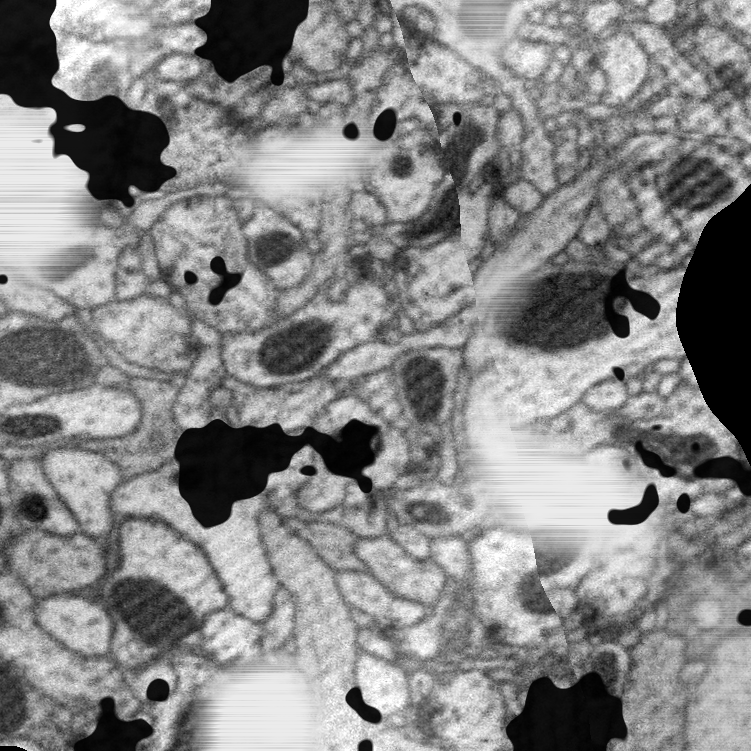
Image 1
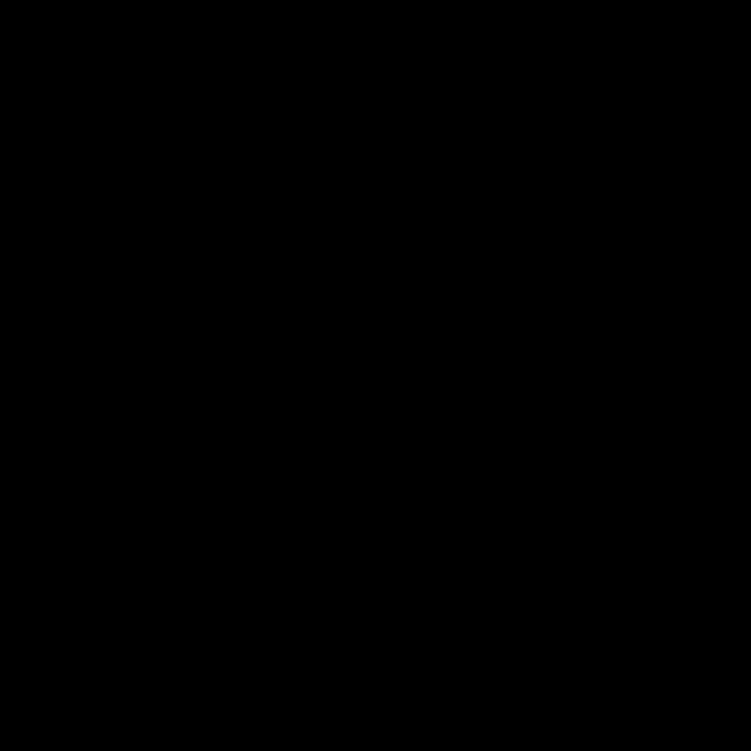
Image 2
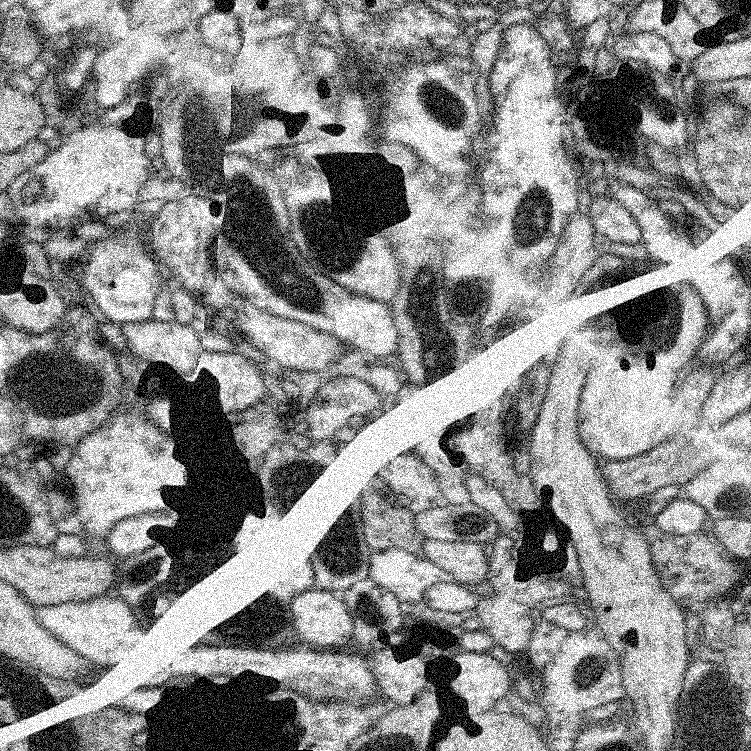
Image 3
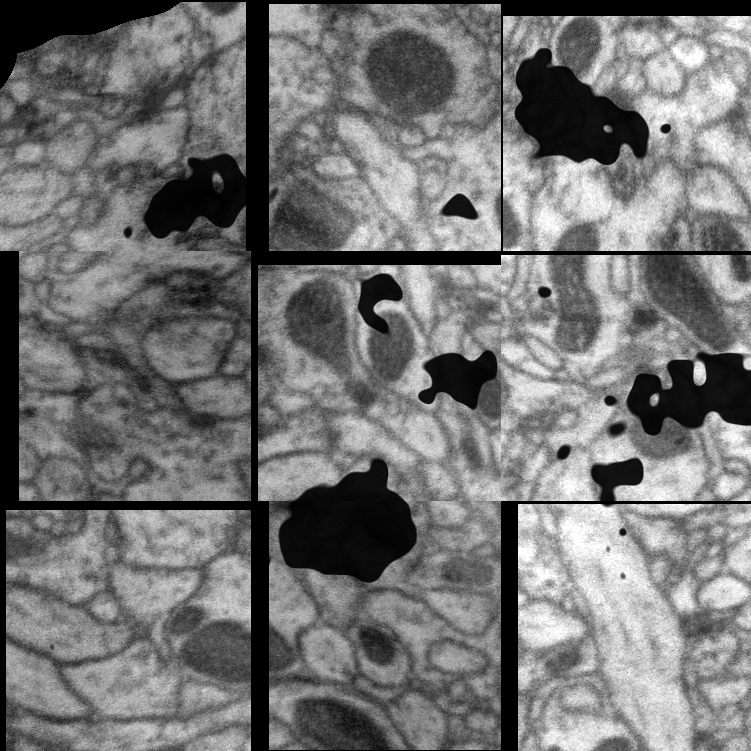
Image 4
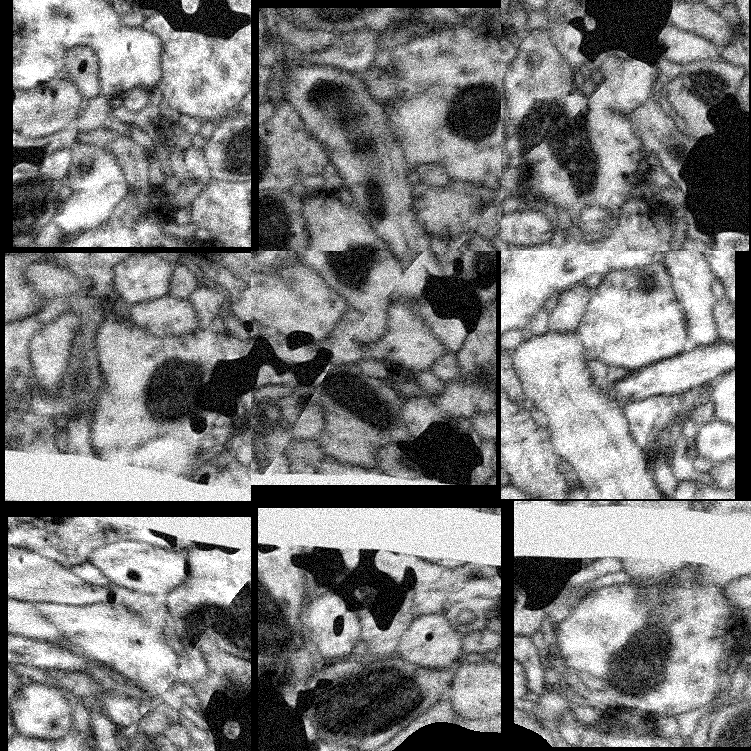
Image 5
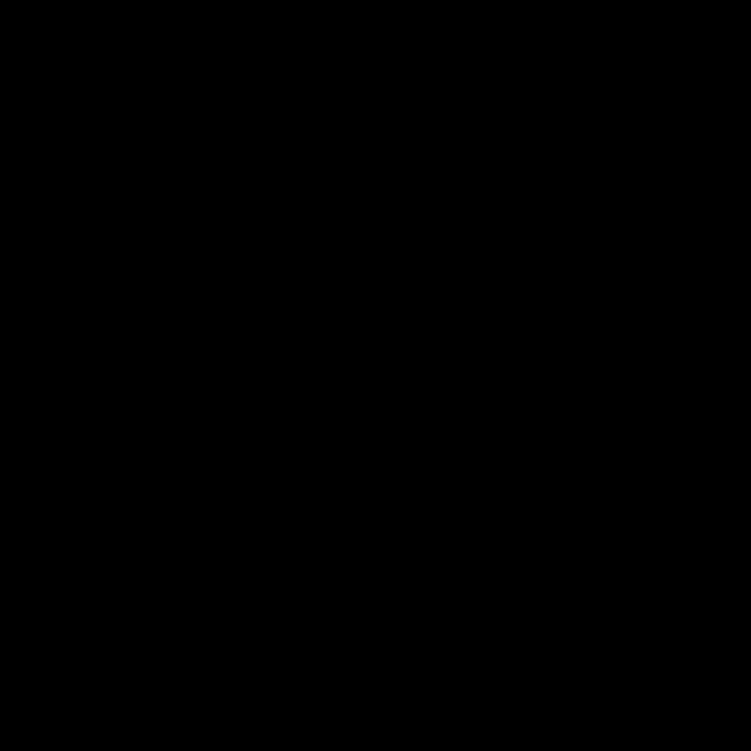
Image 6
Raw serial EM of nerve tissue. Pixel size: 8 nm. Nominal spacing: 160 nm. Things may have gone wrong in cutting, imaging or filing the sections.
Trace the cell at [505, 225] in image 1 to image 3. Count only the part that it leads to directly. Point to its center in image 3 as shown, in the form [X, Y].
[577, 251]

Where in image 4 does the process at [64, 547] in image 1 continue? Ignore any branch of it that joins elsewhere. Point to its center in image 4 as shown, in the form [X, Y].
[71, 634]

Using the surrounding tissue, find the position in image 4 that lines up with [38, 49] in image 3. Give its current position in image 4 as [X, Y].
[97, 123]

